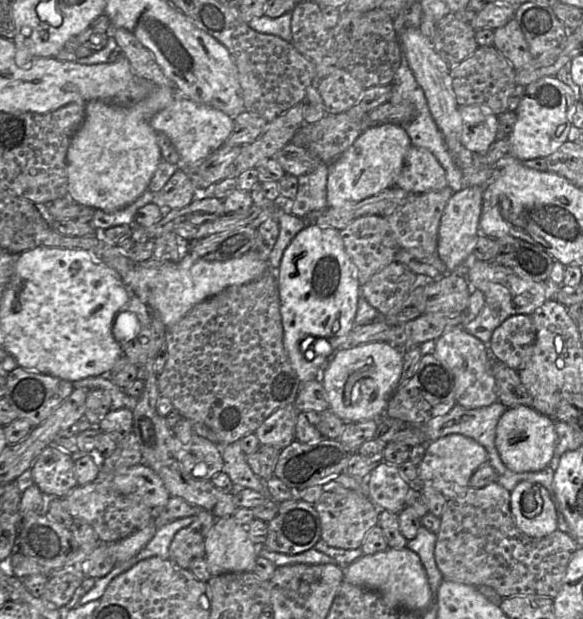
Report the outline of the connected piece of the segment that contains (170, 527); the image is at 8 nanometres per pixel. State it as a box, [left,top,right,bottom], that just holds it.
[133,516,195,566]

